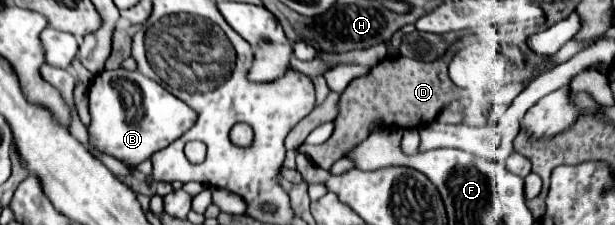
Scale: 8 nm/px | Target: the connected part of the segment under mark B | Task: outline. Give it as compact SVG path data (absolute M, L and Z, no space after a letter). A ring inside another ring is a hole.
M125 68L103 70L93 78L89 88L89 112L91 144L127 164L139 164L151 158L157 150L163 150L183 136L183 132L187 132L187 128L191 128L195 122L195 112L191 112L187 104L183 104L155 80L145 78L139 70L129 72ZM125 94L131 94L133 104L127 104Z

